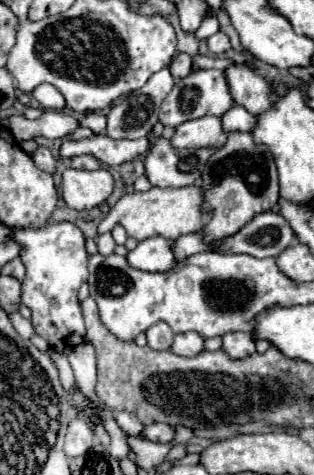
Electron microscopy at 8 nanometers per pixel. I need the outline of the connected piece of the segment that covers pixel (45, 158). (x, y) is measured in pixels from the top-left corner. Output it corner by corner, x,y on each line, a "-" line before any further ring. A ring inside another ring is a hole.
38,147
38,151
32,153
32,159
34,159
34,163
36,163
38,169
54,175
54,171
56,171
56,159
54,159
54,155
46,147

